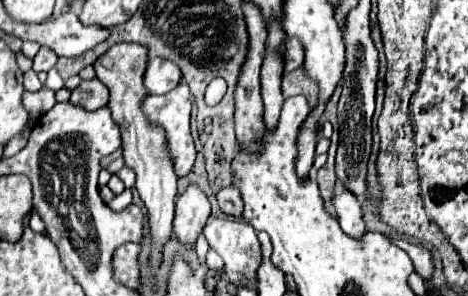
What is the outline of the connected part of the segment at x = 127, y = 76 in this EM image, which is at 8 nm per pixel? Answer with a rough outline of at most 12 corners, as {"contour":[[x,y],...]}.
{"contour":[[115,44],[95,76],[109,88],[125,166],[151,230],[149,270],[171,240],[177,176],[165,134],[141,112],[147,48]]}

